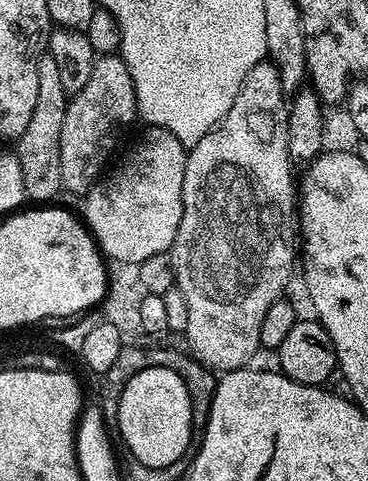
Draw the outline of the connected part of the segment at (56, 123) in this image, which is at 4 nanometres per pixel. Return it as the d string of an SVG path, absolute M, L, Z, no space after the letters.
M44 56L37 68L37 104L33 107L33 117L29 128L17 139L17 157L23 173L23 192L32 203L47 204L63 190L61 176L61 124L65 124L65 112L69 96L63 91L56 61Z

